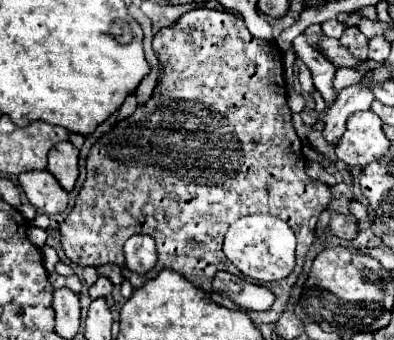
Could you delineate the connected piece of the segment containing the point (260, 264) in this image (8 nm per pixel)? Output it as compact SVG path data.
M248 215L230 225L224 239L224 255L236 265L236 269L258 281L278 281L294 269L296 237L286 221L272 215Z

